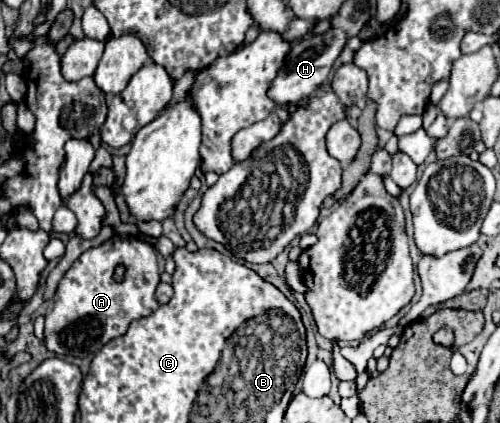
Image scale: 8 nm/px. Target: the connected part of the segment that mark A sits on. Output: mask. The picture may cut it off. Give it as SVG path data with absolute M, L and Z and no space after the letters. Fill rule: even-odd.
M113 236L105 244L83 252L65 272L53 298L53 308L45 316L45 346L63 358L85 358L99 352L109 340L123 336L129 324L157 310L155 288L159 266L155 248L143 238ZM123 262L127 272L121 284L113 282L113 268Z

